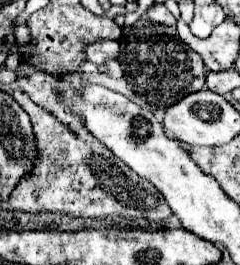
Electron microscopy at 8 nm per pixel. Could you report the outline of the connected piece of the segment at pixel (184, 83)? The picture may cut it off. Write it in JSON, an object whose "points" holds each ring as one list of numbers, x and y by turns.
{"points":[[143,16,133,26,123,28,123,38,119,40,119,44,119,62,125,72,125,80,129,82,133,92,153,110,167,108,179,102,183,94,197,92,205,86,203,58,197,52,193,52,187,44,183,44,177,36,177,30,171,26,155,24,147,16]]}

